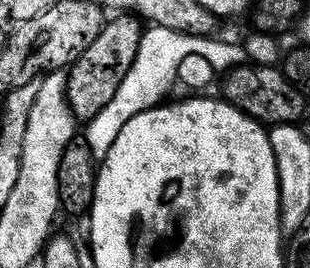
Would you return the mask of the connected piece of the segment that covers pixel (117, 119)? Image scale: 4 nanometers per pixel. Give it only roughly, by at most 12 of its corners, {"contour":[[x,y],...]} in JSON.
{"contour":[[148,25],[113,100],[86,123],[96,160],[133,116],[160,105],[185,56],[215,72],[242,45]]}

